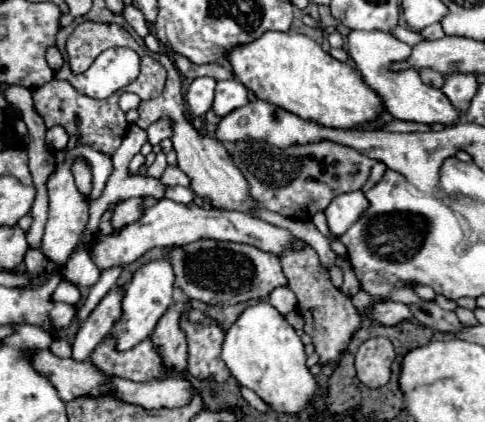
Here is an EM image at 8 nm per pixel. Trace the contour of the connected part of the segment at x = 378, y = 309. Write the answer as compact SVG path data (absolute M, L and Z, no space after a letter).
M383 302L373 308L373 318L385 326L395 326L403 320L413 320L413 312L407 304L401 302Z

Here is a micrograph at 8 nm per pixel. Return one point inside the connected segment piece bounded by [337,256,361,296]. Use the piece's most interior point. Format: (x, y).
(351, 285)

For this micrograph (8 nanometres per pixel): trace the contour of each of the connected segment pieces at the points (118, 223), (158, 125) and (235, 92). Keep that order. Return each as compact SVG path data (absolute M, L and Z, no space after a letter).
M129 198L121 202L113 212L113 226L123 228L137 222L143 216L143 198Z
M159 118L157 122L153 122L149 128L147 128L147 134L149 134L149 144L155 146L159 144L163 138L171 138L173 136L173 122L169 118Z
M223 80L217 82L215 88L215 102L213 102L213 112L217 116L227 116L235 108L241 108L249 102L247 98L247 88L239 80Z

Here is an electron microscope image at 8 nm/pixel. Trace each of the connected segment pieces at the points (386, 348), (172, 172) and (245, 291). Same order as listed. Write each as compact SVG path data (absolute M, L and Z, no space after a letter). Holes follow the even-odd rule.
M367 340L359 346L355 354L357 380L367 388L381 388L389 382L391 364L395 360L391 340ZM379 380L379 386L377 386ZM383 380L383 382L381 382Z
M167 166L163 176L159 178L159 182L165 186L165 188L171 188L171 186L189 186L189 178L185 172L181 172L177 166Z
M199 240L177 246L167 258L175 270L175 286L181 288L191 300L199 300L205 304L239 304L247 300L265 300L269 294L287 284L287 278L281 270L279 258L275 254L263 252L249 244L235 242L215 242L205 250L205 262L199 264ZM199 266L203 270L199 270Z

